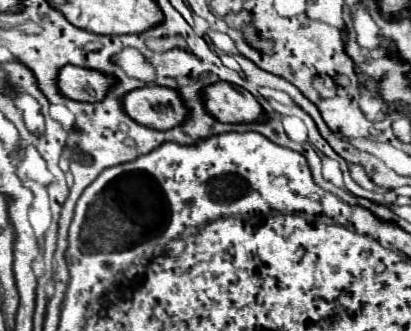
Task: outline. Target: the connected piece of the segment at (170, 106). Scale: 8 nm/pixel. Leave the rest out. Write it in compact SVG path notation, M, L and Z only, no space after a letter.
M142 87L124 97L124 111L140 125L166 131L178 127L186 119L186 107L178 99L178 91L168 87Z

